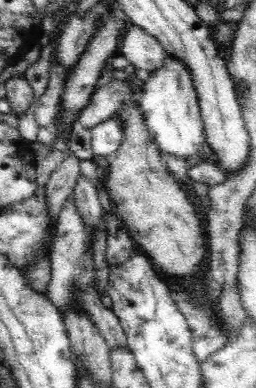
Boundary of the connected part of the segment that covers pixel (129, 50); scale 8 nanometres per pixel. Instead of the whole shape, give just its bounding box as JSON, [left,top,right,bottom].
[118,21,166,74]

